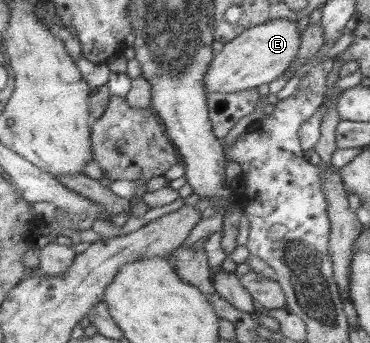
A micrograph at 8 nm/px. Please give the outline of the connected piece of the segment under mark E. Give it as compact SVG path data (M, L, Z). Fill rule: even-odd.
M275 19L244 30L241 36L227 43L216 55L206 80L209 92L241 92L269 84L285 74L299 54L303 42L302 32L297 26L296 22L287 19Z

